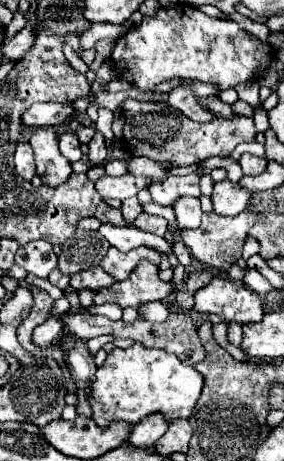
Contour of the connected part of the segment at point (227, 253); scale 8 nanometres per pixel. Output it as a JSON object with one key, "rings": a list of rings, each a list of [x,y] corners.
{"rings":[[[247,208],[243,210],[241,214],[237,216],[213,216],[211,218],[211,230],[213,232],[201,232],[201,226],[197,230],[183,230],[181,232],[181,240],[183,244],[191,250],[193,258],[203,262],[203,264],[209,264],[217,270],[227,270],[231,264],[237,262],[237,258],[241,258],[241,250],[243,250],[243,242],[245,242],[245,236],[249,234],[251,226],[261,218],[259,212]]]}

